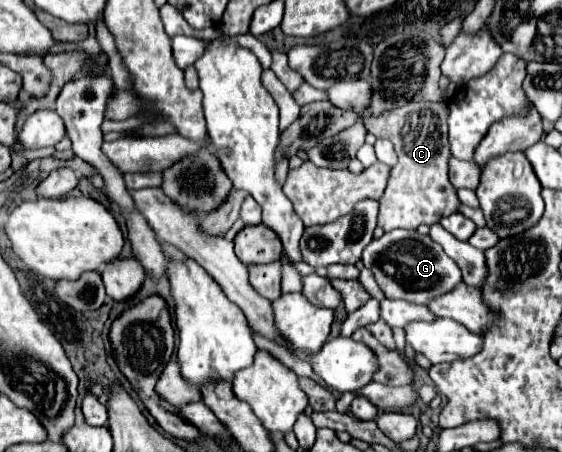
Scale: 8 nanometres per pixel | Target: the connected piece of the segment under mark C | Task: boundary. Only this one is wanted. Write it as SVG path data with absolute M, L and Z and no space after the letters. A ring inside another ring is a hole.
M409 103L401 109L381 113L381 117L365 117L365 129L375 137L385 137L395 145L399 163L391 169L391 177L383 197L379 199L379 227L393 229L417 229L421 223L433 225L449 213L457 213L461 201L457 189L449 183L447 163L451 159L447 141L447 103Z

